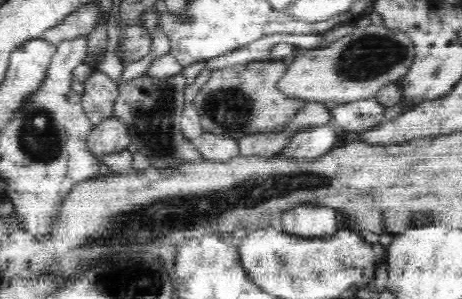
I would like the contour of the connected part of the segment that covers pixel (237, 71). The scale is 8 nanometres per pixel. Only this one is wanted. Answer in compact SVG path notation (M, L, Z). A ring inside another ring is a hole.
M256 60L245 64L236 64L223 69L212 70L208 81L194 96L192 106L199 115L200 125L204 131L215 134L231 135L236 140L240 136L256 132L273 132L277 130L303 103L302 100L286 97L276 89L275 83L280 79L286 65L282 60Z

